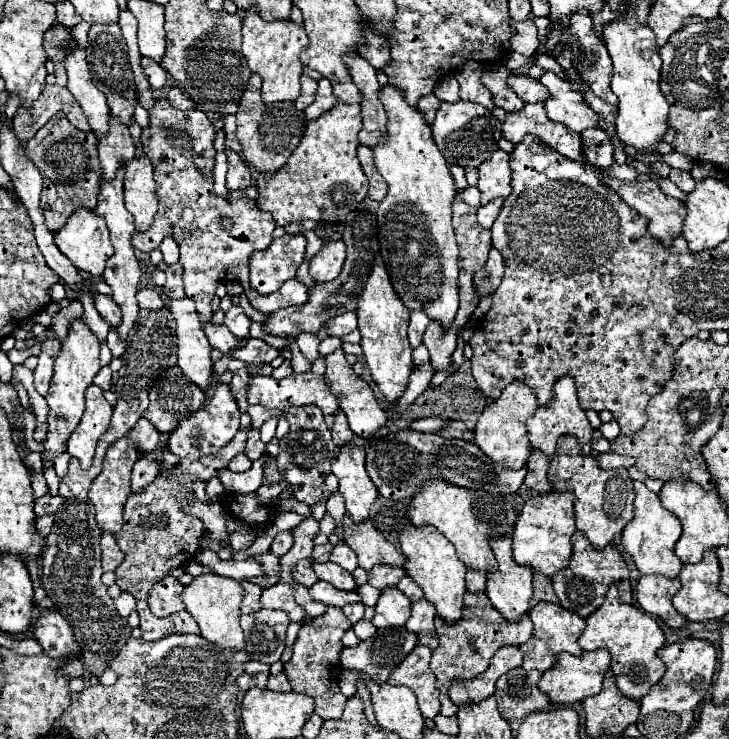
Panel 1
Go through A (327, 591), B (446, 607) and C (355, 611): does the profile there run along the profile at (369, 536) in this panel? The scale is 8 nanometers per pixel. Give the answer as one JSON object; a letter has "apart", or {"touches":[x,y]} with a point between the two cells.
{"A":"apart","B":{"touches":[404,556]},"C":"apart"}

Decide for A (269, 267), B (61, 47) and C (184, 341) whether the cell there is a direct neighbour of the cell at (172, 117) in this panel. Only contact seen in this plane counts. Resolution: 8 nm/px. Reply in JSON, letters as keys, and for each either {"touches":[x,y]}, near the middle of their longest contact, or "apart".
{"A":{"touches":[249,274]},"B":"apart","C":{"touches":[195,307]}}

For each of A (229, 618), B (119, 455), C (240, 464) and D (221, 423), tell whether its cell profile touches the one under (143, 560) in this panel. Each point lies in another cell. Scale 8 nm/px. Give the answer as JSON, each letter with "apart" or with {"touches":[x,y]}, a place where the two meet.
{"A":{"touches":[193,619]},"B":{"touches":[122,514]},"C":{"touches":[233,457]},"D":{"touches":[212,453]}}

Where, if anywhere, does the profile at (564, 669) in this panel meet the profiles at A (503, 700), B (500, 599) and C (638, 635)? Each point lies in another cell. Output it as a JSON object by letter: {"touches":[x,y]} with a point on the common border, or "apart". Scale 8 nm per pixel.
{"A":{"touches":[542,690]},"B":"apart","C":{"touches":[602,648]}}

